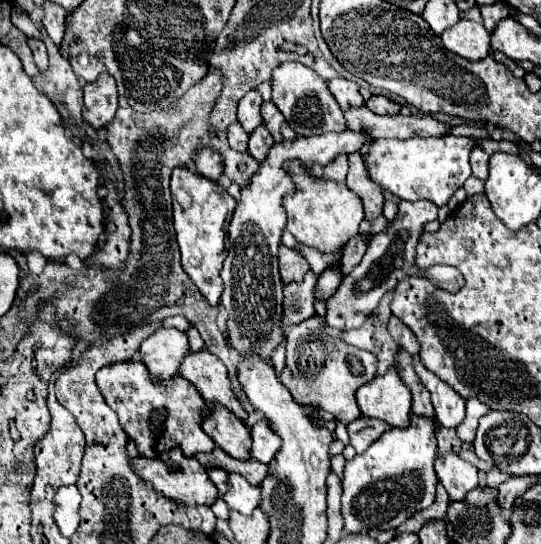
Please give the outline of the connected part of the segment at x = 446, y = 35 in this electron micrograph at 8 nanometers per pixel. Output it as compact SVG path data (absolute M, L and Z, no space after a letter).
M468 19L458 21L454 27L442 33L442 43L456 55L468 61L480 61L490 55L490 33L482 23Z

